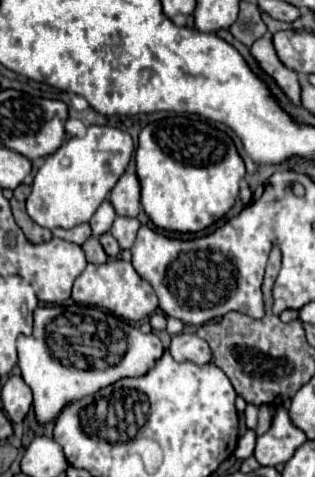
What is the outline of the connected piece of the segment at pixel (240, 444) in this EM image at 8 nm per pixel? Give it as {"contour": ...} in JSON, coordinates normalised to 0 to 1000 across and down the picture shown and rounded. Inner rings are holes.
{"contour":[[[784,901],[778,914],[765,914],[752,927],[752,937],[743,945],[743,956],[752,962],[775,964],[800,956],[810,941],[810,901]]]}

